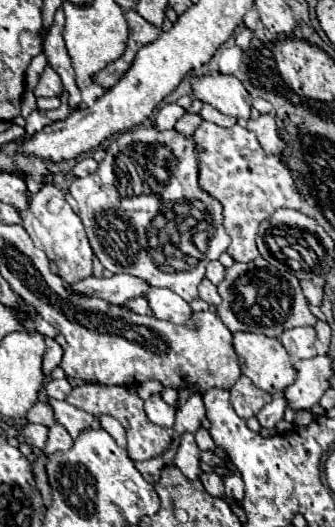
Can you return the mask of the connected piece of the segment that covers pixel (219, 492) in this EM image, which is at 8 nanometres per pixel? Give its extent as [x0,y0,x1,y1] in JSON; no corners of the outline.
[200,474,224,498]

